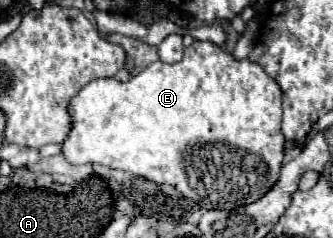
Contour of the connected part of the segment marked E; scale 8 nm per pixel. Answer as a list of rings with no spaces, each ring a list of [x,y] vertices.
[[[194,41],[180,63],[166,65],[156,61],[126,83],[114,77],[90,81],[68,101],[68,113],[72,121],[70,135],[60,147],[72,165],[106,165],[110,169],[130,171],[154,183],[174,185],[184,197],[206,203],[210,209],[248,205],[260,199],[278,181],[284,157],[284,137],[280,133],[282,91],[258,63],[248,59],[234,61],[230,53],[224,53],[218,45],[208,41]]]

